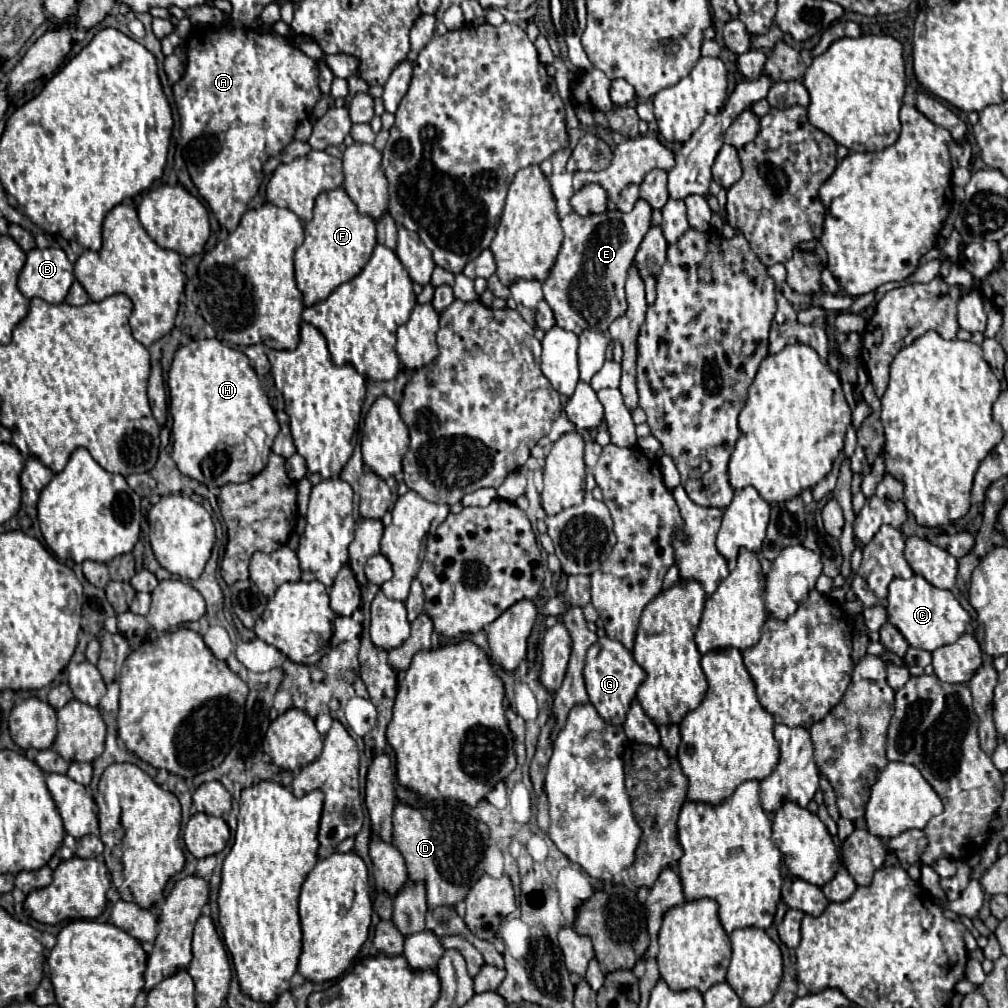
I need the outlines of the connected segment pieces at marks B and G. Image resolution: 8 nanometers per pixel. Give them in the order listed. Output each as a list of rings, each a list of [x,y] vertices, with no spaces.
[[[32,249],[18,277],[18,289],[26,299],[40,297],[46,303],[62,303],[74,281],[72,263],[62,249]]]
[[[600,637],[586,655],[586,667],[584,667],[584,679],[586,679],[586,691],[590,697],[590,703],[606,719],[606,723],[624,725],[626,711],[630,709],[630,703],[636,697],[638,687],[644,683],[646,673],[644,669],[634,661],[632,653],[618,641],[610,637]]]

